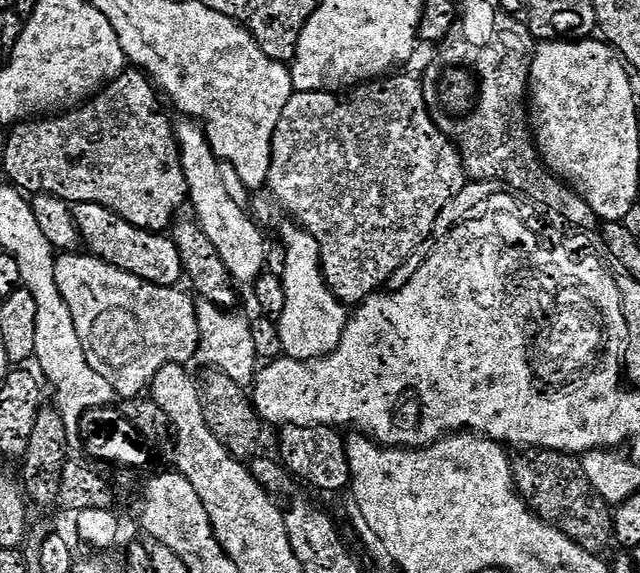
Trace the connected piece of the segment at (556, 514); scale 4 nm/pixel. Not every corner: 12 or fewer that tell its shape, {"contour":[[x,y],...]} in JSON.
{"contour":[[524,449],[512,459],[528,506],[579,547],[614,543],[614,511],[583,462]]}

